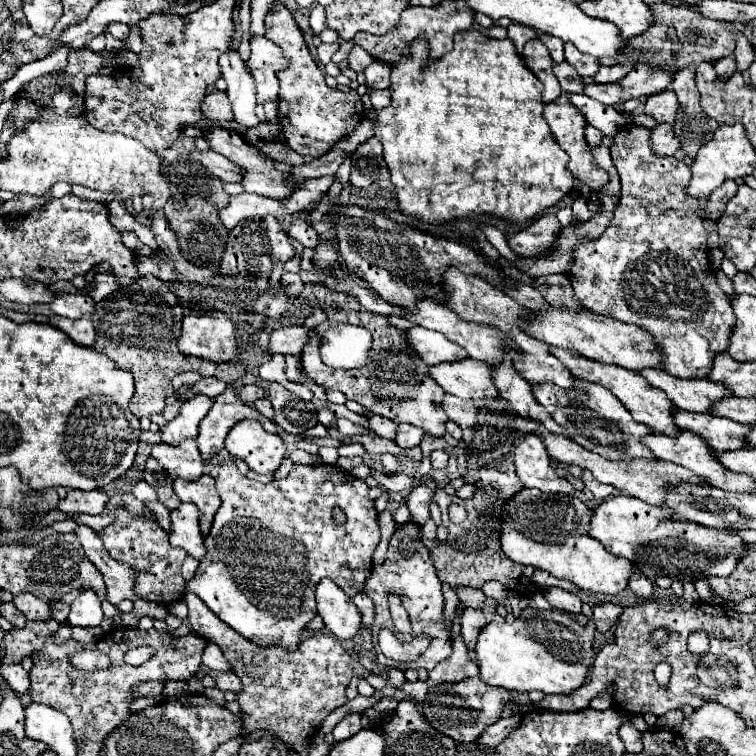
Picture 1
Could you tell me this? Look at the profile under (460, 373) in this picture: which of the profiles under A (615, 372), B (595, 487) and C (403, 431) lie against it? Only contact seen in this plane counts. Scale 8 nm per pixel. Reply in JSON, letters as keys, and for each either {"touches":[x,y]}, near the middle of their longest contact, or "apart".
{"A":"apart","B":"apart","C":"apart"}

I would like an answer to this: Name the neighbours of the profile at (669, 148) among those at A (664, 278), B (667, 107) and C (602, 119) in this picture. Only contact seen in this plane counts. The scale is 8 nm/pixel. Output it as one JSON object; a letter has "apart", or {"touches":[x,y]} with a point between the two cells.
{"A":{"touches":[652,149]},"B":{"touches":[665,123]},"C":"apart"}

